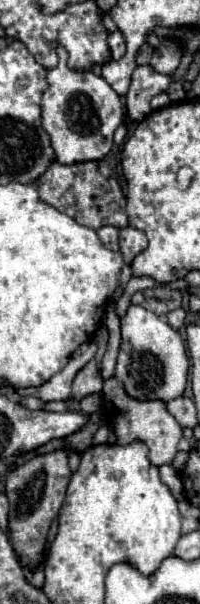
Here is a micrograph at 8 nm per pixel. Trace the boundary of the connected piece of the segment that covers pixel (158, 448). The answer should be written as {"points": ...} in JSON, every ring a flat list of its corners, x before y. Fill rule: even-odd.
{"points":[[109,377,103,385,103,401,105,401,105,417,113,429,113,433,117,435,117,443,119,445,127,445,135,439,145,441,145,445,149,447,149,461,153,465,165,465,171,463,175,453,177,453,177,443,183,437,181,425,175,421,175,417,171,417,171,413,167,411,167,403,153,399,153,401,135,401,133,397,127,397,127,391,123,389,123,385,119,385,117,377]]}

